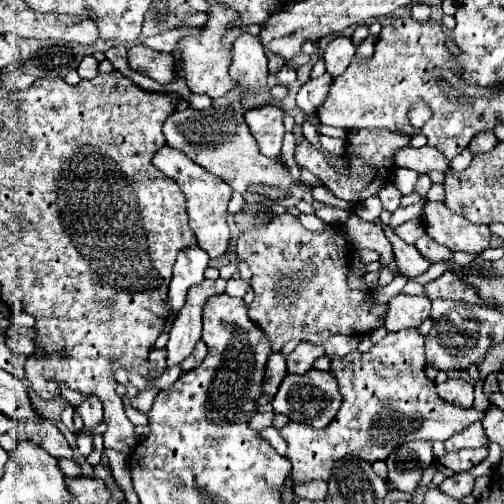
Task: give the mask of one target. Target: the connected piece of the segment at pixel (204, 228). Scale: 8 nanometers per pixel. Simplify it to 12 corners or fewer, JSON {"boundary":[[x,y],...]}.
{"boundary":[[184,152],[152,164],[178,182],[190,228],[210,258],[226,254],[232,188]]}

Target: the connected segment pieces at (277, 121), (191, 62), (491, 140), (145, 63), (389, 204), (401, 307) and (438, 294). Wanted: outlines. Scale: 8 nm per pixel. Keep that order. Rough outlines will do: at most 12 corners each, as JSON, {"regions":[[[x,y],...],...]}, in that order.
{"regions":[[[250,108],[246,124],[264,156],[280,156],[284,110]],[[214,4],[202,34],[178,42],[186,84],[220,98],[236,88],[222,36],[236,12]],[[480,132],[470,144],[472,156],[492,150],[494,132]],[[142,44],[128,50],[128,66],[160,84],[176,78],[172,56]],[[390,182],[380,188],[378,198],[386,210],[400,206],[402,194]],[[398,294],[388,304],[388,332],[430,318],[428,298]],[[444,272],[428,282],[430,300],[464,300],[484,306],[478,292],[458,274]]]}

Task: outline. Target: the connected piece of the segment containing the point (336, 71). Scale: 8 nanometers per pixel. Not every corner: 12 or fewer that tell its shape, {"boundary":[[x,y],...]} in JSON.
{"boundary":[[348,36],[332,38],[324,52],[326,74],[340,76],[356,46]]}

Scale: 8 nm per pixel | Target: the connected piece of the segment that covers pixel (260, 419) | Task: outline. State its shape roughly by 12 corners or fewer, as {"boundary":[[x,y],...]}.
{"boundary":[[256,412],[250,418],[250,428],[256,432],[272,426],[274,412]]}

